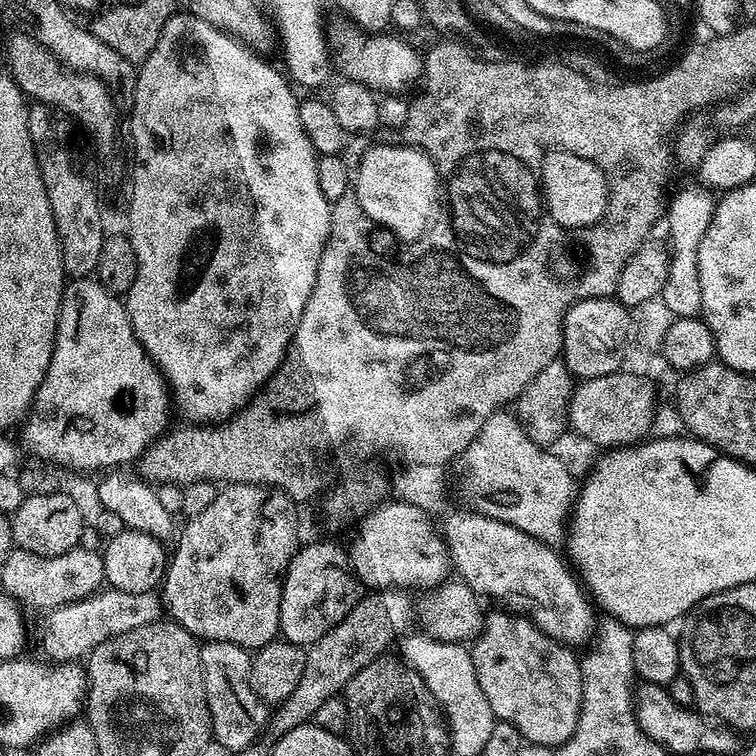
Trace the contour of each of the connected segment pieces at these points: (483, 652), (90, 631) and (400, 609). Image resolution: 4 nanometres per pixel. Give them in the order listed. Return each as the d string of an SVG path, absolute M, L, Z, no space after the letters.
M496 610L483 617L482 627L471 645L474 670L478 674L478 686L490 702L490 710L497 720L510 722L518 730L521 741L541 744L553 750L568 741L578 726L582 702L581 657L571 647L547 636L527 616L511 610Z
M108 586L86 598L64 604L61 608L53 608L45 616L48 617L44 620L44 637L40 640L48 655L45 657L57 664L66 664L83 661L102 642L118 634L157 623L162 616L162 600L155 591L130 594L126 590Z
M399 588L372 590L361 595L354 610L350 610L350 614L346 614L338 626L331 628L320 641L307 649L306 666L294 694L290 694L290 698L283 700L271 713L271 731L283 734L300 724L309 723L326 698L340 696L358 670L385 655L391 649L388 647L392 643L393 647L411 629L408 627L412 624L412 600L408 595L407 591Z

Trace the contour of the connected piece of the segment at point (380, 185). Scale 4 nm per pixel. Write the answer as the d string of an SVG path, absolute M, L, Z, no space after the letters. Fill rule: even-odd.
M389 142L370 147L362 156L362 162L354 177L360 182L360 200L364 208L380 222L390 224L402 236L416 236L424 228L430 208L434 204L434 170L430 162L412 152L398 150Z

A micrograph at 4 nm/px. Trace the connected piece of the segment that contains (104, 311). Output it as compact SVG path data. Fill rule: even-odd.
M72 278L65 283L62 302L60 303L60 317L56 327L56 345L50 358L50 366L42 386L38 386L36 397L32 400L32 407L23 421L24 436L38 455L44 458L56 458L66 464L72 464L78 468L104 468L100 470L112 470L117 466L128 466L131 460L137 461L143 457L146 449L153 440L163 436L168 424L168 404L170 408L170 389L164 379L159 365L148 356L147 350L138 342L138 338L132 329L132 323L128 317L125 301L117 293L110 291L108 287L100 283L96 278Z

